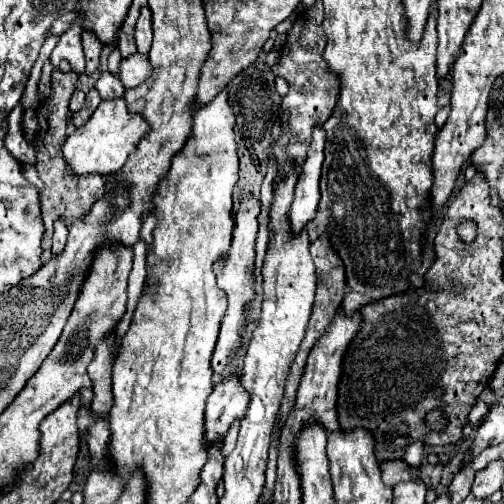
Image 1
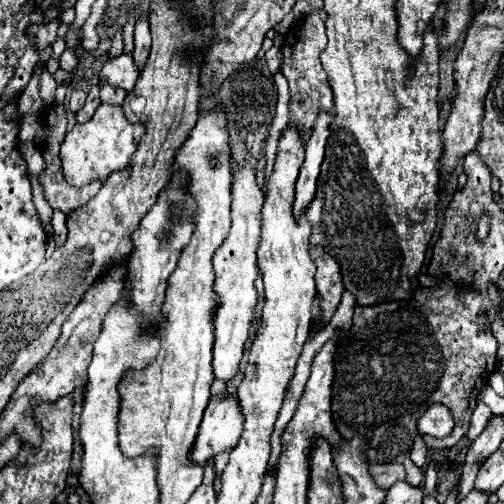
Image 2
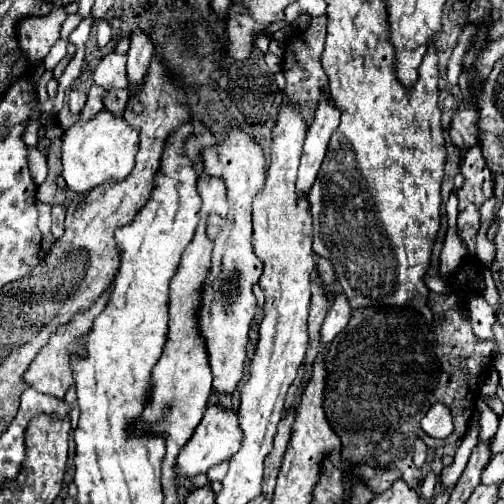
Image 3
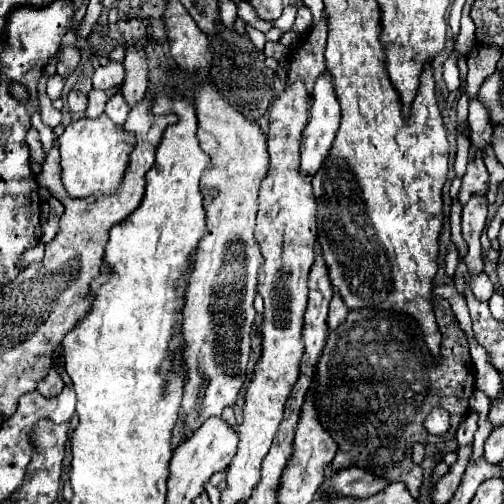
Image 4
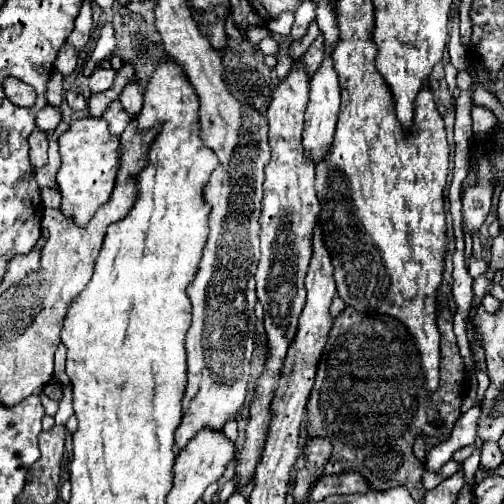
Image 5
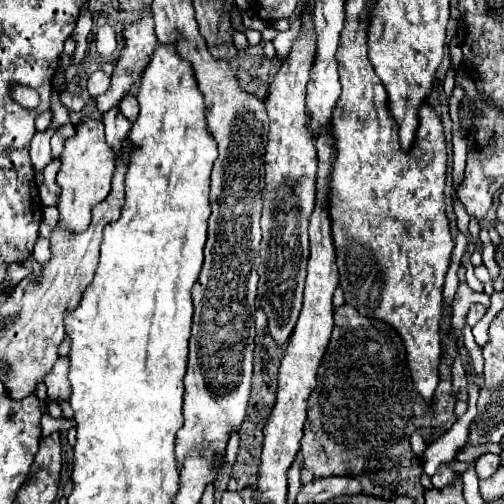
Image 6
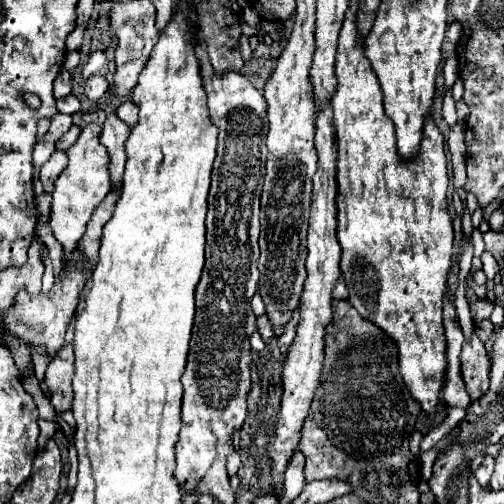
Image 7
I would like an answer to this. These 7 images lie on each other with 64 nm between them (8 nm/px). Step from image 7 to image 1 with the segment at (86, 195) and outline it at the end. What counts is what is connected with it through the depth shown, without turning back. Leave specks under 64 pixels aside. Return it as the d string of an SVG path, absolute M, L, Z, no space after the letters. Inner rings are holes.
M124 100L102 102L94 110L92 118L84 126L76 128L62 144L62 154L66 160L68 174L70 176L88 176L88 174L108 176L112 172L118 172L124 166L128 154L136 150L136 144L148 134L148 130L150 128L140 114L136 116L128 114Z

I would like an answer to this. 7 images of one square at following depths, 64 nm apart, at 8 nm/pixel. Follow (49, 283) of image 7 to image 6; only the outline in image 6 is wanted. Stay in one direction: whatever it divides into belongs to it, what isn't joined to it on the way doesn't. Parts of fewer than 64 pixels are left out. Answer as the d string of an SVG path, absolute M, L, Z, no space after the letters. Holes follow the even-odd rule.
M38 237L33 248L33 254L38 262L48 262L51 258L50 242L43 237Z

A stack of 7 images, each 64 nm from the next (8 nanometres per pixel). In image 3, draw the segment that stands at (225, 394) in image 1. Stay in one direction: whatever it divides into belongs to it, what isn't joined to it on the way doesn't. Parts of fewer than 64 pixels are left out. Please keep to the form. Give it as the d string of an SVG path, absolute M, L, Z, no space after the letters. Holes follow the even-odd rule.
M208 406L204 412L202 422L198 424L196 432L188 440L188 444L180 450L176 458L176 480L184 484L192 484L192 480L200 474L208 474L212 466L218 466L234 456L236 450L240 450L240 440L242 440L242 430L238 426L238 416L234 410L224 410L222 406Z

